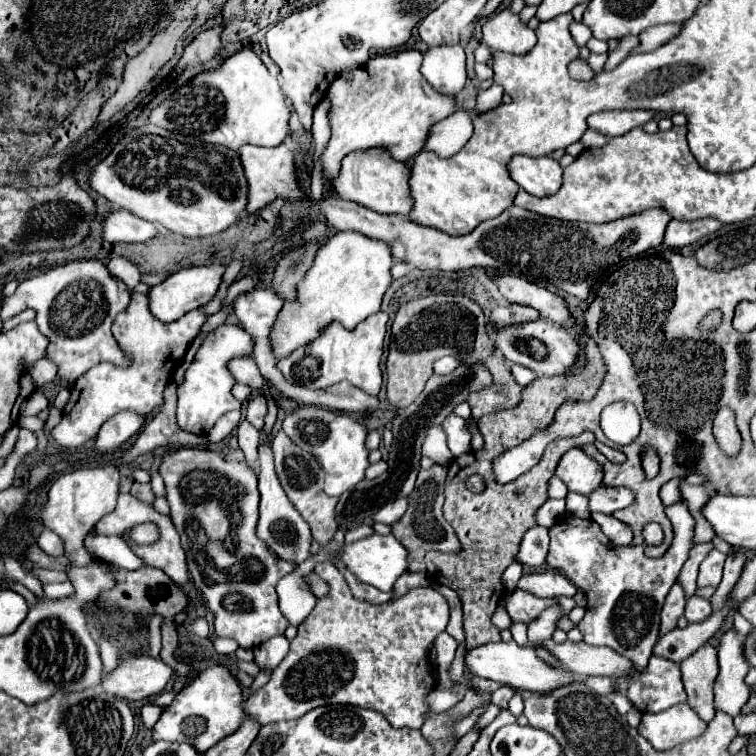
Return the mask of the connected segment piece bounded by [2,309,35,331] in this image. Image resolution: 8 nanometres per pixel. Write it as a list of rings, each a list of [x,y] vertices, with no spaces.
[[[25,309],[25,311],[13,315],[11,319],[7,319],[7,321],[3,323],[2,331],[9,331],[9,329],[19,325],[19,323],[23,323],[23,321],[33,321],[33,319],[35,319],[35,311],[33,311],[33,309]]]

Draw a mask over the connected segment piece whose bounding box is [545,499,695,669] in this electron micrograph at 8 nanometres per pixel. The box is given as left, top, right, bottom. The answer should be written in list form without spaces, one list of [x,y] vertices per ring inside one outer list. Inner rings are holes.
[[[681,499],[665,509],[673,523],[675,539],[663,557],[647,557],[643,547],[615,547],[601,527],[591,519],[568,516],[549,529],[551,545],[547,553],[547,567],[563,573],[575,587],[585,591],[591,611],[579,621],[583,641],[589,645],[607,645],[617,653],[629,657],[639,669],[645,669],[653,647],[659,637],[659,613],[663,601],[679,577],[683,563],[687,561],[693,539],[693,517],[687,511],[687,503]]]

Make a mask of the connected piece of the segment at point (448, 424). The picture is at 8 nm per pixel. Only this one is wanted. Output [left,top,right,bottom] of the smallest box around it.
[443,413,471,457]

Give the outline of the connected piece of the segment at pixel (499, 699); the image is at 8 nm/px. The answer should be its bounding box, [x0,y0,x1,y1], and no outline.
[491,687,515,709]

